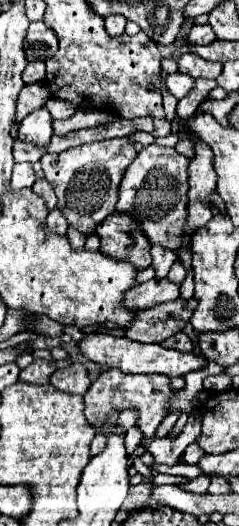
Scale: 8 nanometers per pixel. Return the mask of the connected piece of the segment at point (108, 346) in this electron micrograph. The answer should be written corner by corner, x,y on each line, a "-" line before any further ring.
88,333
84,341
80,341
80,351
94,363
106,365
106,367
116,367
124,373
160,373
168,377
184,377
190,371
200,371
208,365
204,355
196,353
182,353
176,349
166,349
162,345
146,345
132,341
128,337
114,337
108,333

